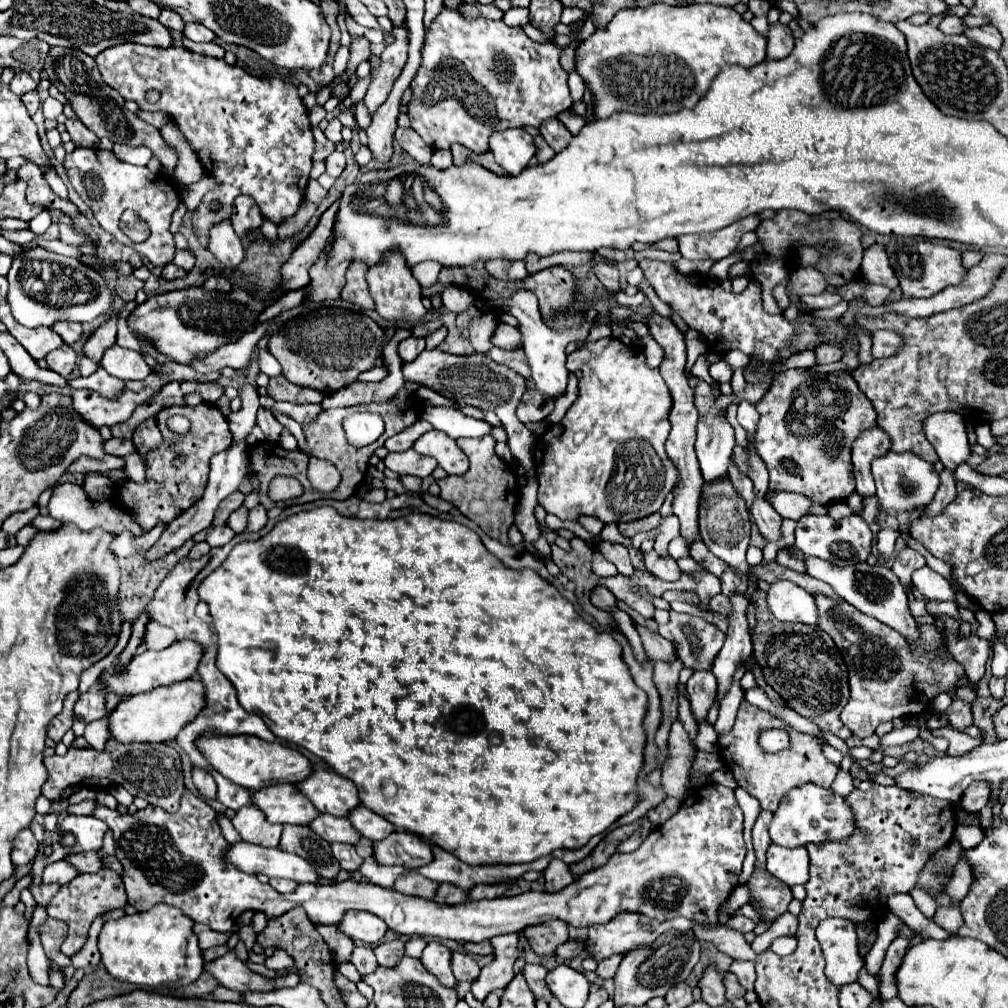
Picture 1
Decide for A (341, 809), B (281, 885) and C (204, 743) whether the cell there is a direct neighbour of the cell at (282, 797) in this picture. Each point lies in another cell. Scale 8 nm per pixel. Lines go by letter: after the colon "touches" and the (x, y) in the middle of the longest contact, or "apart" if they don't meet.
A: touches (308, 798)
B: apart
C: touches (274, 784)

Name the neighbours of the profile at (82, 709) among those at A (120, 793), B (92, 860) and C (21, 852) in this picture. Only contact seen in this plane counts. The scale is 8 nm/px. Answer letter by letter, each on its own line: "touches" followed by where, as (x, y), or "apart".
A: apart
B: apart
C: apart

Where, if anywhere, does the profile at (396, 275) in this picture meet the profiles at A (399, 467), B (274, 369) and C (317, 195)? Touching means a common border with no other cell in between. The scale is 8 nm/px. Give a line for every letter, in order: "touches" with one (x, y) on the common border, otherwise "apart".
A: apart
B: apart
C: apart

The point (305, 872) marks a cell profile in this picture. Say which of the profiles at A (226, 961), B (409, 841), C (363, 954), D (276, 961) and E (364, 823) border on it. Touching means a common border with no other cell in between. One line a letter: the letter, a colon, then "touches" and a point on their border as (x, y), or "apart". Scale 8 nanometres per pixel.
A: apart
B: apart
C: apart
D: apart
E: apart

